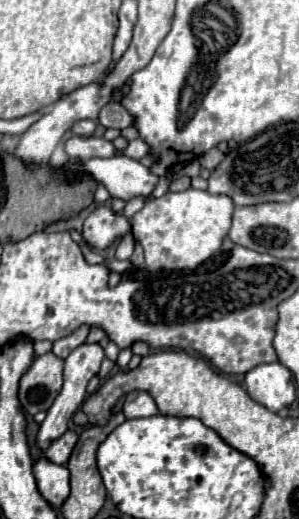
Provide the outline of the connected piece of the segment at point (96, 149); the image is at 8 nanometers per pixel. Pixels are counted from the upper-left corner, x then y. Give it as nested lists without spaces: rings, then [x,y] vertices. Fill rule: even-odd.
[[[73,136],[65,142],[65,152],[71,160],[87,160],[93,156],[99,156],[99,158],[115,156],[113,144],[97,136]]]

